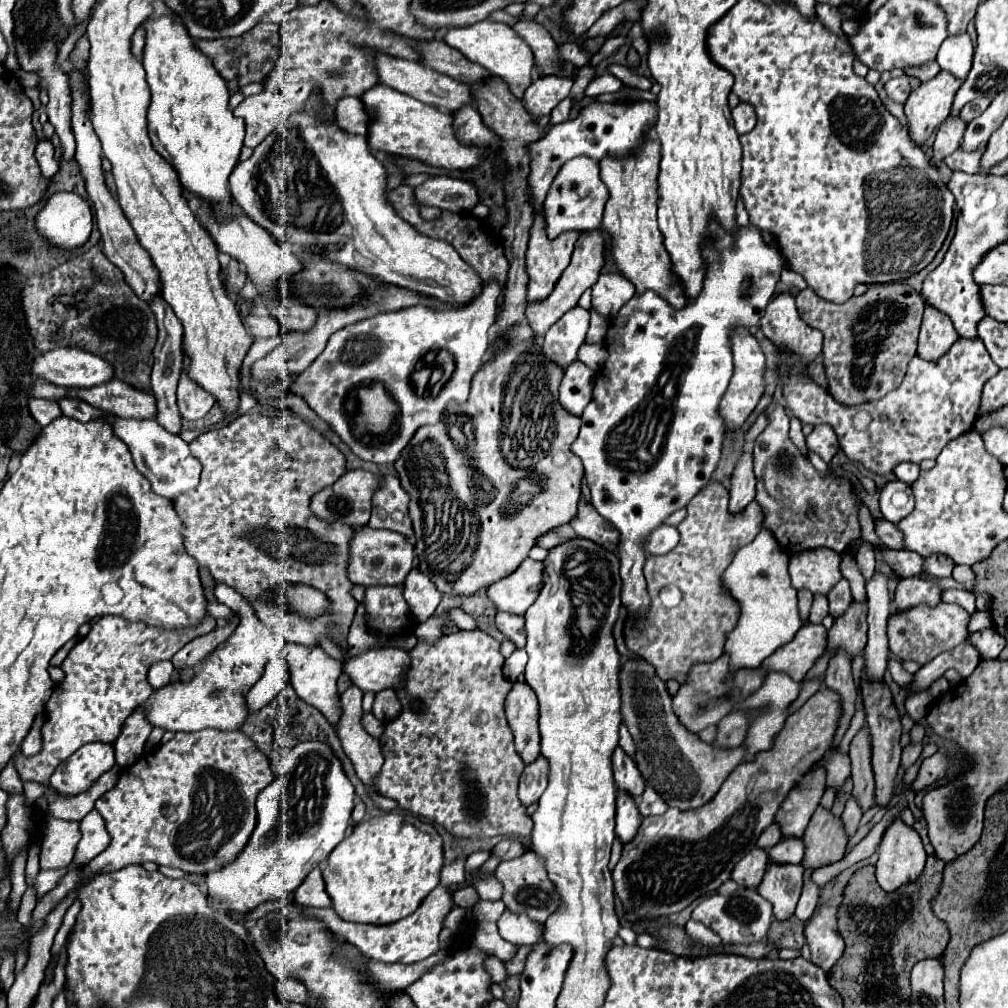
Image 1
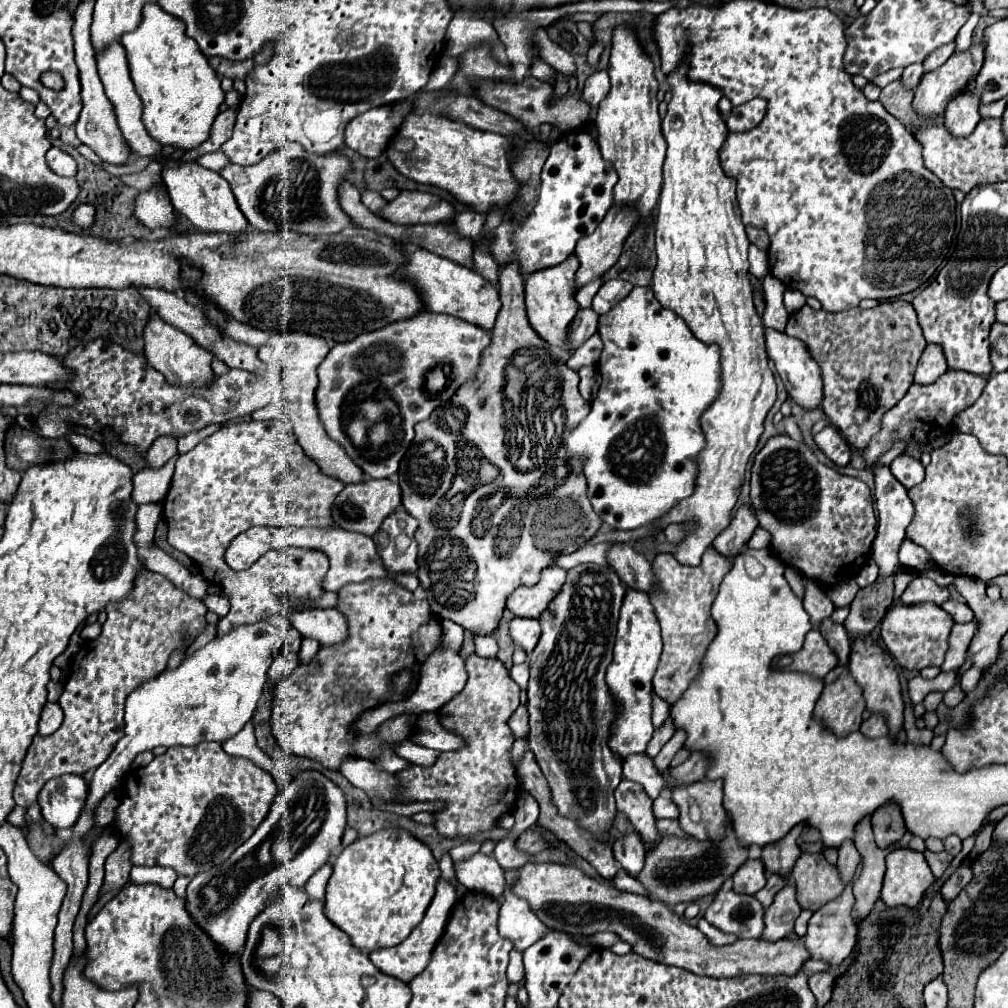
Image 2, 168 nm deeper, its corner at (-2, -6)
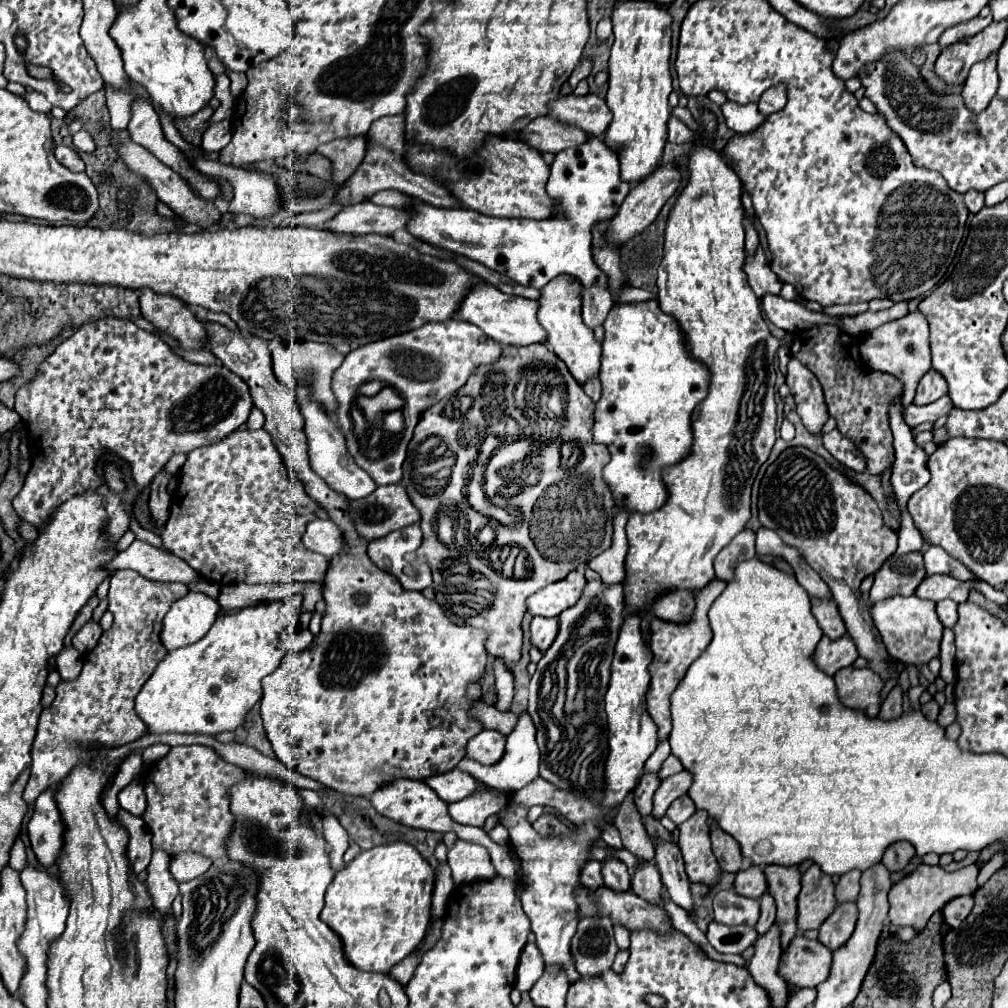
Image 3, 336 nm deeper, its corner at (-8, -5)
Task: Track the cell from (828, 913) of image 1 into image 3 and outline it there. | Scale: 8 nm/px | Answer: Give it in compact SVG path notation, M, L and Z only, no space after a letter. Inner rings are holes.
M853 902L837 904L833 914L819 928L819 942L825 944L831 952L841 948L853 934L857 920L857 906Z

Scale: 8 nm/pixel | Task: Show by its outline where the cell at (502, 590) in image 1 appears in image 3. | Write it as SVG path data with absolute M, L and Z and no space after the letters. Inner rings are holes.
M573 570L563 580L557 580L543 590L531 594L527 598L527 612L531 612L533 616L559 616L565 608L577 602L583 584L585 576Z

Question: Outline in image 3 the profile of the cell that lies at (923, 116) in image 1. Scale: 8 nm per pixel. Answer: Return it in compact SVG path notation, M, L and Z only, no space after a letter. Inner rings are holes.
M993 22L983 32L957 42L943 50L935 62L935 74L947 86L961 86L969 74L969 68L981 60L987 60L993 52L997 52L1007 36L1007 22Z

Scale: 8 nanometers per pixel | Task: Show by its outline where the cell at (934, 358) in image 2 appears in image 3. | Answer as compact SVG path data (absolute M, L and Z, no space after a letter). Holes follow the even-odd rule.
M931 368L921 380L919 380L919 386L917 386L917 396L915 396L915 404L929 404L941 396L947 394L947 384L945 384L945 378L941 376L941 372L937 372L935 368Z

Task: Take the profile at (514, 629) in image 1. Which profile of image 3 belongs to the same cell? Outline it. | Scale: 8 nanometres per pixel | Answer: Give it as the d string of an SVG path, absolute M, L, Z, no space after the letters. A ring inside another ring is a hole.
M533 616L531 624L529 624L529 630L531 630L531 644L537 646L541 652L545 652L557 636L557 620L555 618Z

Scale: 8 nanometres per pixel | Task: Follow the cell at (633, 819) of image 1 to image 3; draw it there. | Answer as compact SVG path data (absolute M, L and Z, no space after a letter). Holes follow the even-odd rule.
M645 860L639 862L631 878L631 890L637 892L637 896L643 896L645 900L661 906L661 888L663 888L663 882L657 866Z

